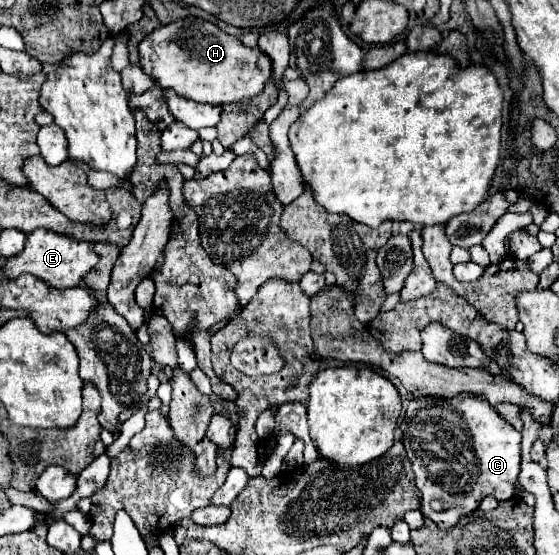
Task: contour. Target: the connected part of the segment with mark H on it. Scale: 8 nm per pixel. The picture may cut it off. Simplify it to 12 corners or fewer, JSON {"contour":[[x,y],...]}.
{"contour":[[194,16],[138,46],[162,90],[194,102],[254,98],[272,78],[260,48]]}

